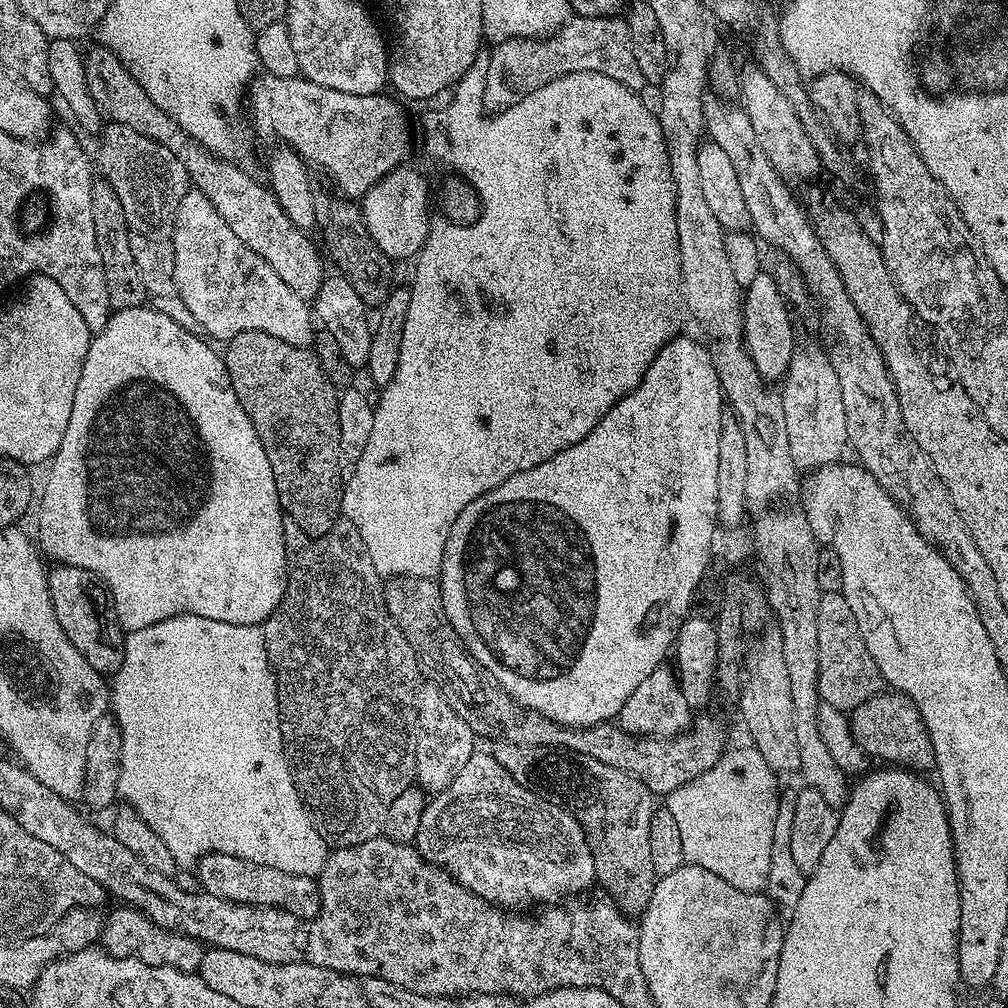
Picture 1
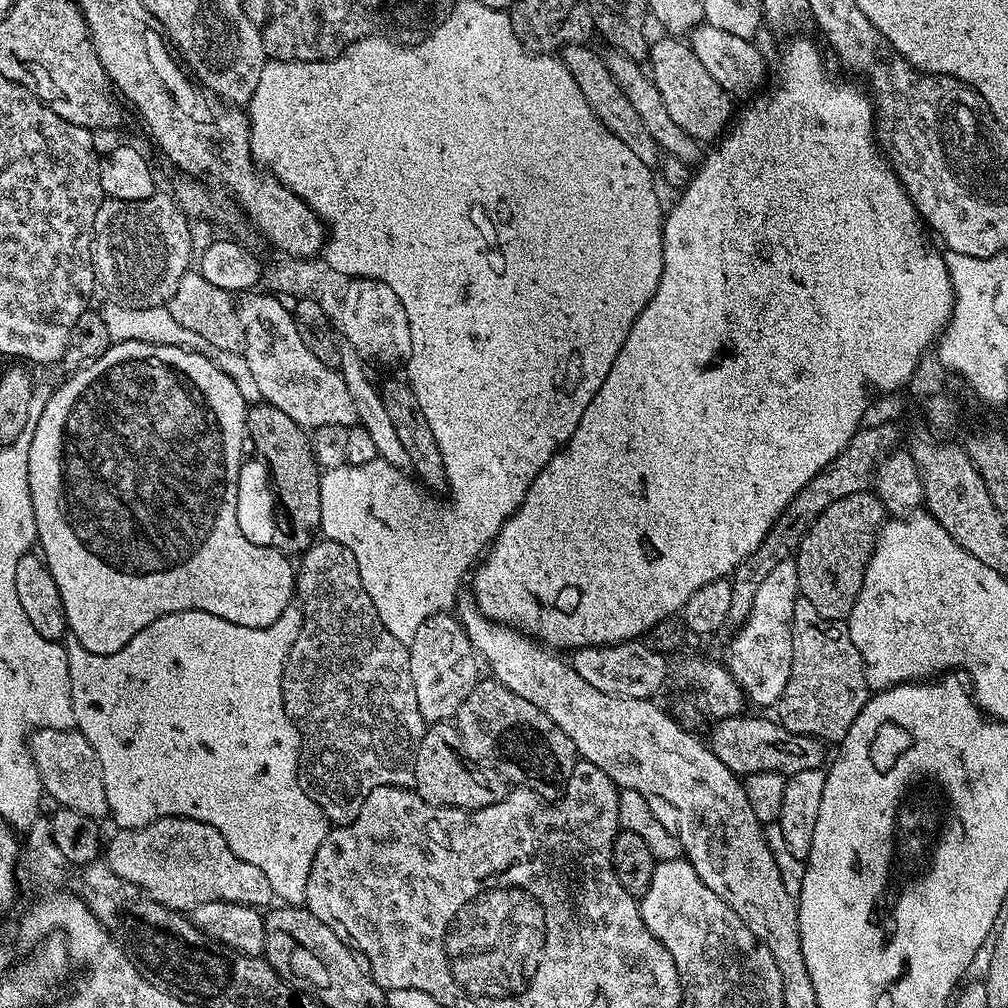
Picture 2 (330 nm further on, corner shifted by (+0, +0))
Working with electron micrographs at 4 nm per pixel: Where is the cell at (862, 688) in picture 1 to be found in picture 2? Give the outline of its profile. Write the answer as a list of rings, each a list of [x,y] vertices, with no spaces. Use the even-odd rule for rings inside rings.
[[[797,599],[792,615],[792,665],[786,690],[778,701],[779,723],[794,734],[839,742],[866,706],[869,695],[862,654],[858,654],[847,627],[839,620],[822,618],[810,602]]]

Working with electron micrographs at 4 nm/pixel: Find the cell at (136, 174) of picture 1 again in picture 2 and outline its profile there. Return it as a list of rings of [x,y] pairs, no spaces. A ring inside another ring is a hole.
[[[157,194],[138,202],[105,198],[94,218],[92,231],[92,269],[96,271],[97,281],[137,308],[165,307],[174,290],[178,290],[182,274],[190,271],[191,264],[188,263],[191,260],[193,263],[192,227],[189,217],[171,195]]]

